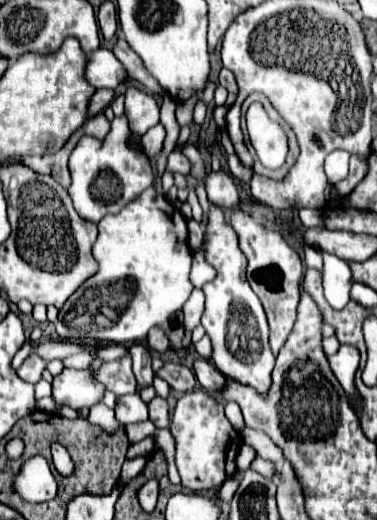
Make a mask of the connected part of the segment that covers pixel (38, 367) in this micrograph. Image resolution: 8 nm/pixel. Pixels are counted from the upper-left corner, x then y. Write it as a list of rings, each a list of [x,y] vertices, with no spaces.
[[[29,354],[25,358],[25,362],[19,366],[17,374],[25,380],[25,382],[31,382],[31,384],[37,384],[41,380],[41,374],[45,370],[47,362],[43,358],[39,358],[37,354]]]

